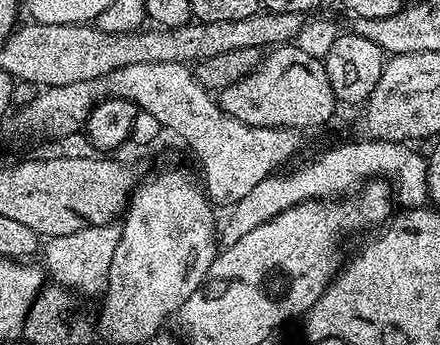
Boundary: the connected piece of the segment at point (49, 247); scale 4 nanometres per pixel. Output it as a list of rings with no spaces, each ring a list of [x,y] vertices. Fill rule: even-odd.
[[[116,222],[85,226],[71,235],[50,237],[43,245],[44,268],[54,278],[52,280],[66,290],[77,289],[83,293],[102,294],[109,285],[112,256],[115,255],[121,238],[121,225]]]

